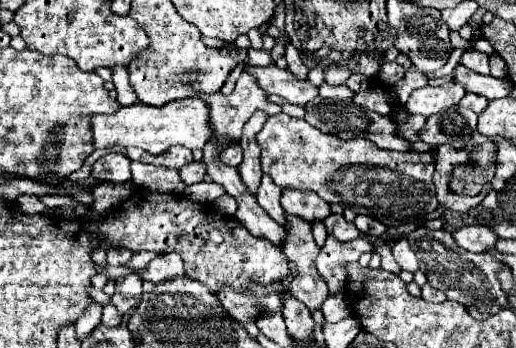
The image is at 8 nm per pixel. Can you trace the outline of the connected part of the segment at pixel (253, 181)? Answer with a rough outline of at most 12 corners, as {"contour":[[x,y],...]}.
{"contour":[[256,112],[244,126],[240,146],[244,162],[238,166],[248,194],[260,186],[260,148],[256,132],[268,118]]}

